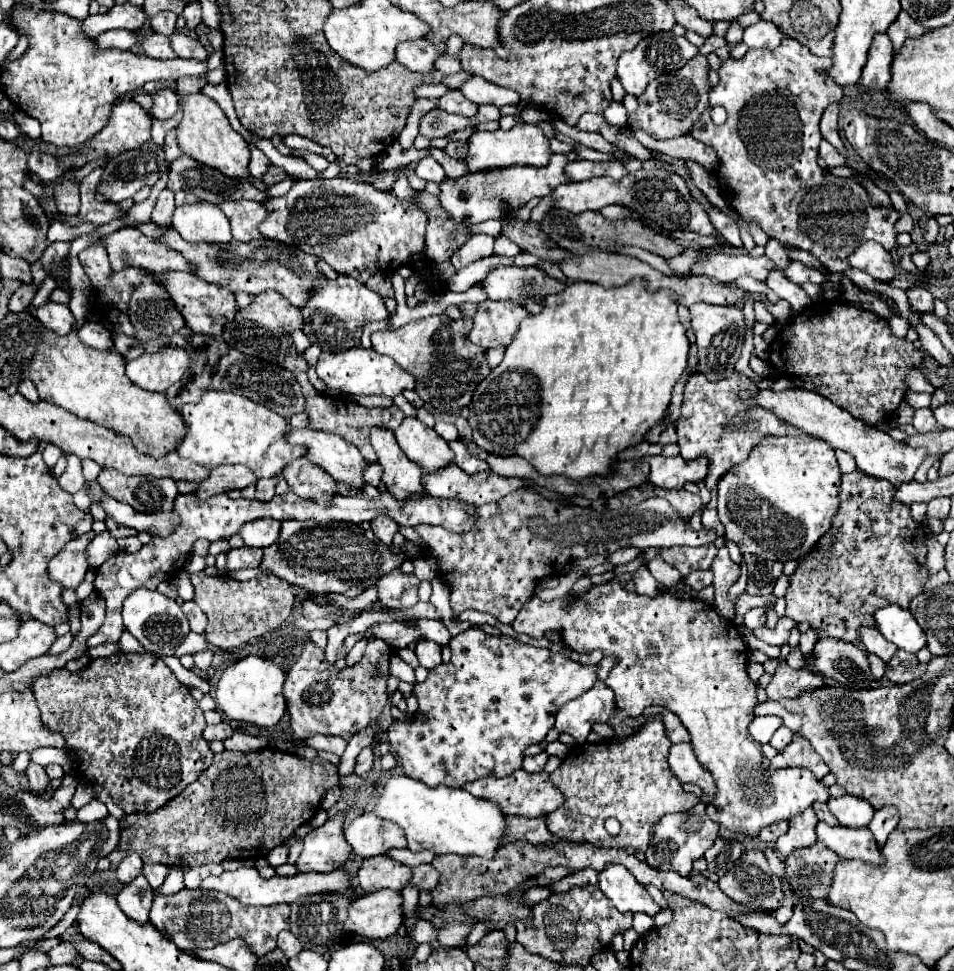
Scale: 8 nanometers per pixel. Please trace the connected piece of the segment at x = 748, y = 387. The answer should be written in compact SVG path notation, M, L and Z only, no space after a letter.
M735 372L729 378L723 378L719 382L709 382L703 374L693 374L691 380L685 384L685 396L681 406L681 418L677 420L675 428L679 434L679 446L681 456L685 460L695 460L699 456L709 458L709 474L705 478L705 488L711 492L711 502L703 510L703 526L713 528L719 532L719 536L725 534L723 524L717 518L717 484L727 470L731 470L735 464L745 462L749 452L761 442L763 436L807 436L801 430L795 430L795 426L787 426L787 422L775 418L769 410L763 410L761 406L755 406L753 402L743 402L741 392L755 394L757 384L749 380L745 374Z

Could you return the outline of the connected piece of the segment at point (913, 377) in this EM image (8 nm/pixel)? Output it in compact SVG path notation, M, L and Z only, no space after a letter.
M911 370L911 372L909 372L909 376L907 376L907 386L909 386L909 390L913 390L913 392L929 392L929 394L935 392L935 388L925 380L925 376L923 376L919 370Z

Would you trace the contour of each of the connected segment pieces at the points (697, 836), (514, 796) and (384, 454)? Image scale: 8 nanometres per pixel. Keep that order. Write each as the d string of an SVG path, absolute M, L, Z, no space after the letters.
M699 802L691 810L681 814L665 814L655 826L653 826L653 838L651 846L645 852L645 862L657 870L673 870L681 876L689 876L693 862L705 854L707 848L713 846L719 832L719 824L711 822L705 814L705 806Z
M515 770L513 774L503 776L503 778L495 778L495 776L477 778L473 782L463 784L463 790L471 792L477 798L485 798L485 800L497 802L507 816L531 816L531 818L535 818L535 816L547 816L559 804L565 802L561 790L551 782L551 778L549 778L547 772L529 774L525 770Z
M373 428L371 430L371 444L379 456L379 464L383 466L383 482L387 486L387 490L397 498L397 500L411 500L415 496L427 496L427 492L423 490L423 474L419 470L419 466L415 462L411 462L403 450L399 450L399 444L395 442L395 436L391 430L385 428Z

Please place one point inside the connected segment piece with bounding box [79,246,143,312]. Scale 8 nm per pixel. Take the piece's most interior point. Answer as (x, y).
(115, 289)

